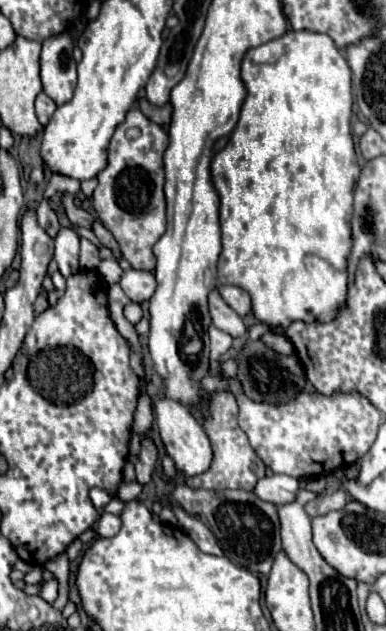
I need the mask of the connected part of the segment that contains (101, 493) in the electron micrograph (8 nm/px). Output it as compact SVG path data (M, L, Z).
M93 488L91 490L91 500L93 500L93 504L95 504L95 508L99 510L99 512L103 512L103 508L109 504L109 500L113 498L107 490L103 490L103 488Z

